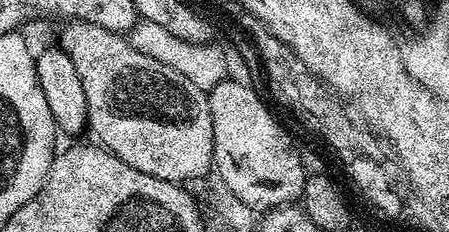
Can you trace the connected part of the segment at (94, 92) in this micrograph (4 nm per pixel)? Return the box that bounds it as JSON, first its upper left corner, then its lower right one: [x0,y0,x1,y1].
[60,21,214,184]

